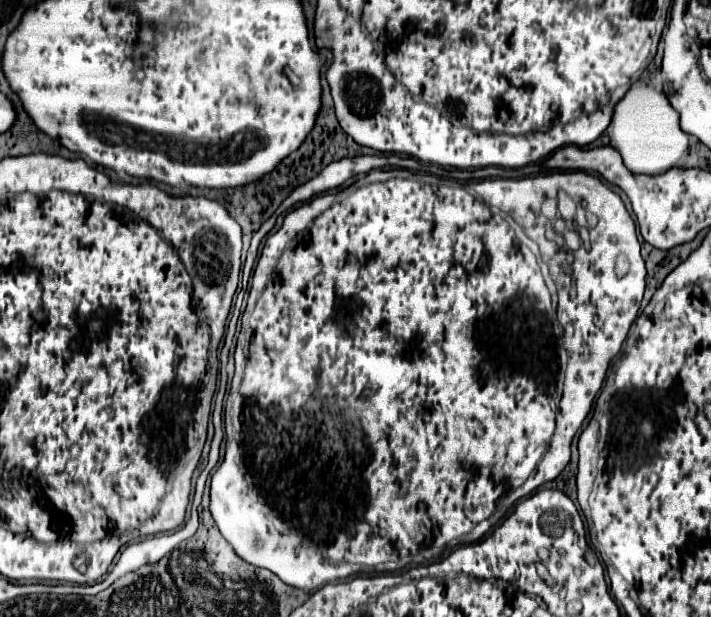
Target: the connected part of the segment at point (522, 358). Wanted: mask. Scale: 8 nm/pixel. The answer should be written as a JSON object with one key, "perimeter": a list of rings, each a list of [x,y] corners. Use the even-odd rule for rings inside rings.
{"perimeter":[[[372,170],[359,178],[359,184],[355,182],[341,192],[317,196],[291,210],[285,216],[281,230],[265,242],[269,248],[263,248],[261,252],[257,274],[261,274],[261,280],[267,280],[267,284],[259,298],[251,298],[249,292],[247,308],[241,316],[241,333],[234,352],[235,373],[225,402],[225,412],[229,416],[229,420],[225,420],[227,444],[223,462],[211,477],[209,512],[221,536],[233,546],[241,560],[271,570],[285,584],[301,590],[315,590],[358,572],[393,572],[407,568],[408,564],[425,564],[441,558],[449,548],[457,546],[457,542],[469,542],[457,538],[471,532],[495,512],[499,522],[517,500],[513,494],[515,490],[521,488],[527,496],[541,484],[555,480],[571,460],[571,440],[591,412],[609,362],[619,354],[644,296],[645,261],[641,258],[635,222],[625,210],[619,194],[605,186],[597,176],[585,172],[553,172],[519,179],[496,178],[459,184],[431,174],[411,176],[403,170],[393,172],[391,178],[385,180],[385,170]],[[574,198],[583,198],[587,210],[593,212],[599,222],[591,230],[591,246],[577,250],[575,260],[569,264],[565,260],[565,250],[557,248],[549,236],[550,227],[561,227],[561,220],[570,220],[576,209]],[[621,252],[629,256],[631,268],[627,276],[617,278],[613,266]]]}

